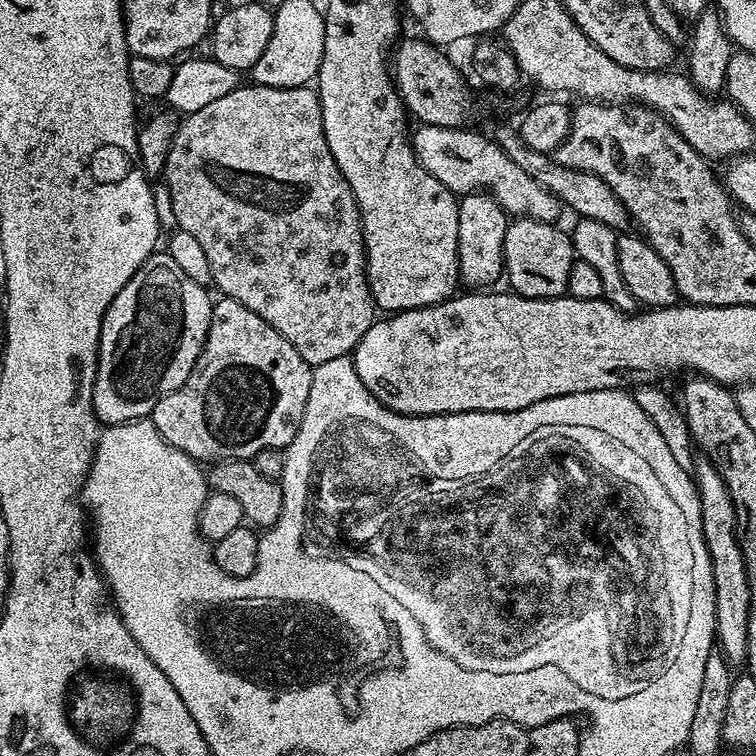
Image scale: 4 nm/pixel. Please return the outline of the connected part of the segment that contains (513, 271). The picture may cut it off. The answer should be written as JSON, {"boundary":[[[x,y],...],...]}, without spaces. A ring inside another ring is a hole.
{"boundary":[[[520,218],[515,221],[514,227],[509,226],[506,230],[506,238],[504,239],[504,266],[507,269],[506,280],[508,280],[512,285],[510,285],[511,291],[517,296],[524,296],[528,300],[551,300],[553,296],[563,296],[568,290],[568,269],[572,267],[574,263],[574,253],[572,251],[572,242],[567,231],[559,232],[557,225],[555,223],[544,223],[538,220]]]}

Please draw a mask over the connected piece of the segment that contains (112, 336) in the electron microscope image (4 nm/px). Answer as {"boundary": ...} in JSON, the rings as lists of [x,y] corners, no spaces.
{"boundary":[[[157,250],[153,252],[150,258],[146,258],[146,262],[142,262],[142,266],[136,271],[134,278],[130,278],[130,282],[126,282],[122,286],[122,290],[118,290],[114,302],[110,302],[110,306],[102,318],[100,349],[98,350],[98,362],[96,363],[96,381],[94,382],[94,394],[92,395],[92,408],[96,411],[97,417],[103,423],[105,420],[105,425],[126,424],[129,420],[142,420],[151,417],[154,406],[162,397],[183,386],[186,378],[190,374],[190,370],[194,366],[194,362],[200,357],[200,351],[203,350],[204,343],[206,342],[206,334],[210,326],[212,306],[214,303],[213,297],[208,297],[208,291],[209,289],[205,285],[194,282],[194,278],[188,277],[174,263],[174,258],[170,258],[167,251],[164,250]]]}

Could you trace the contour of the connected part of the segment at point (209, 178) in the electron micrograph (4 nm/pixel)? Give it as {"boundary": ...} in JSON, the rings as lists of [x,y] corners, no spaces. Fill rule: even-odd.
{"boundary":[[[255,82],[249,85],[249,88],[239,86],[232,93],[207,103],[202,109],[187,113],[179,121],[162,173],[162,180],[168,183],[168,196],[172,199],[170,210],[176,219],[176,228],[193,236],[198,246],[202,246],[206,259],[210,262],[212,284],[220,287],[227,299],[242,302],[246,310],[254,310],[258,318],[278,330],[278,334],[282,334],[282,338],[286,338],[286,342],[290,342],[290,346],[294,346],[294,350],[302,354],[307,364],[315,366],[331,362],[334,358],[355,353],[361,338],[378,319],[378,309],[368,288],[368,272],[364,269],[364,235],[360,229],[360,211],[342,170],[338,170],[338,162],[334,162],[334,154],[330,154],[322,126],[319,95],[308,86],[267,88]]]}

